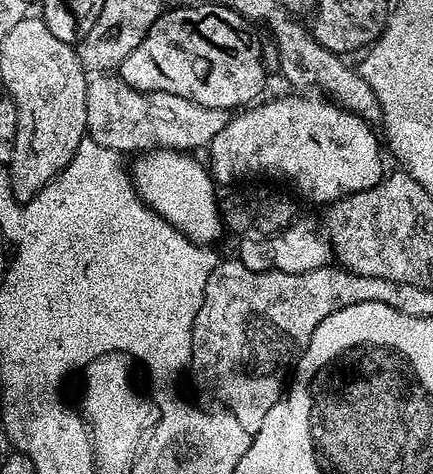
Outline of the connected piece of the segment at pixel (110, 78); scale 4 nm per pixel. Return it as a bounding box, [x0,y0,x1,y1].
[85,73,228,153]

